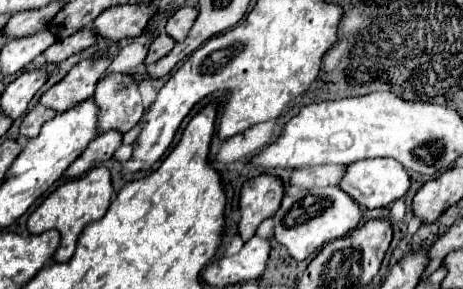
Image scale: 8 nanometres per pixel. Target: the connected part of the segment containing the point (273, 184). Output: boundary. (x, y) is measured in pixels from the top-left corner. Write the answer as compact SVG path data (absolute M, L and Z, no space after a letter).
M259 174L245 182L239 200L241 208L239 234L243 240L249 240L257 232L257 226L277 212L283 196L285 186L279 176Z

